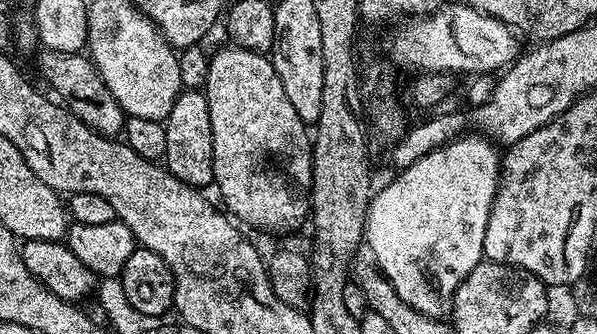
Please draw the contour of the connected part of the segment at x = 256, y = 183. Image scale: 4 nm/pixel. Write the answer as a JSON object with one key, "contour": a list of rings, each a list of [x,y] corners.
{"contour":[[[226,46],[210,56],[205,88],[209,101],[209,125],[213,125],[214,186],[219,187],[222,206],[240,224],[248,223],[259,231],[291,231],[305,223],[309,215],[313,139],[308,124],[297,117],[297,109],[293,109],[289,97],[285,97],[281,77],[277,77],[266,54],[244,47]]]}

